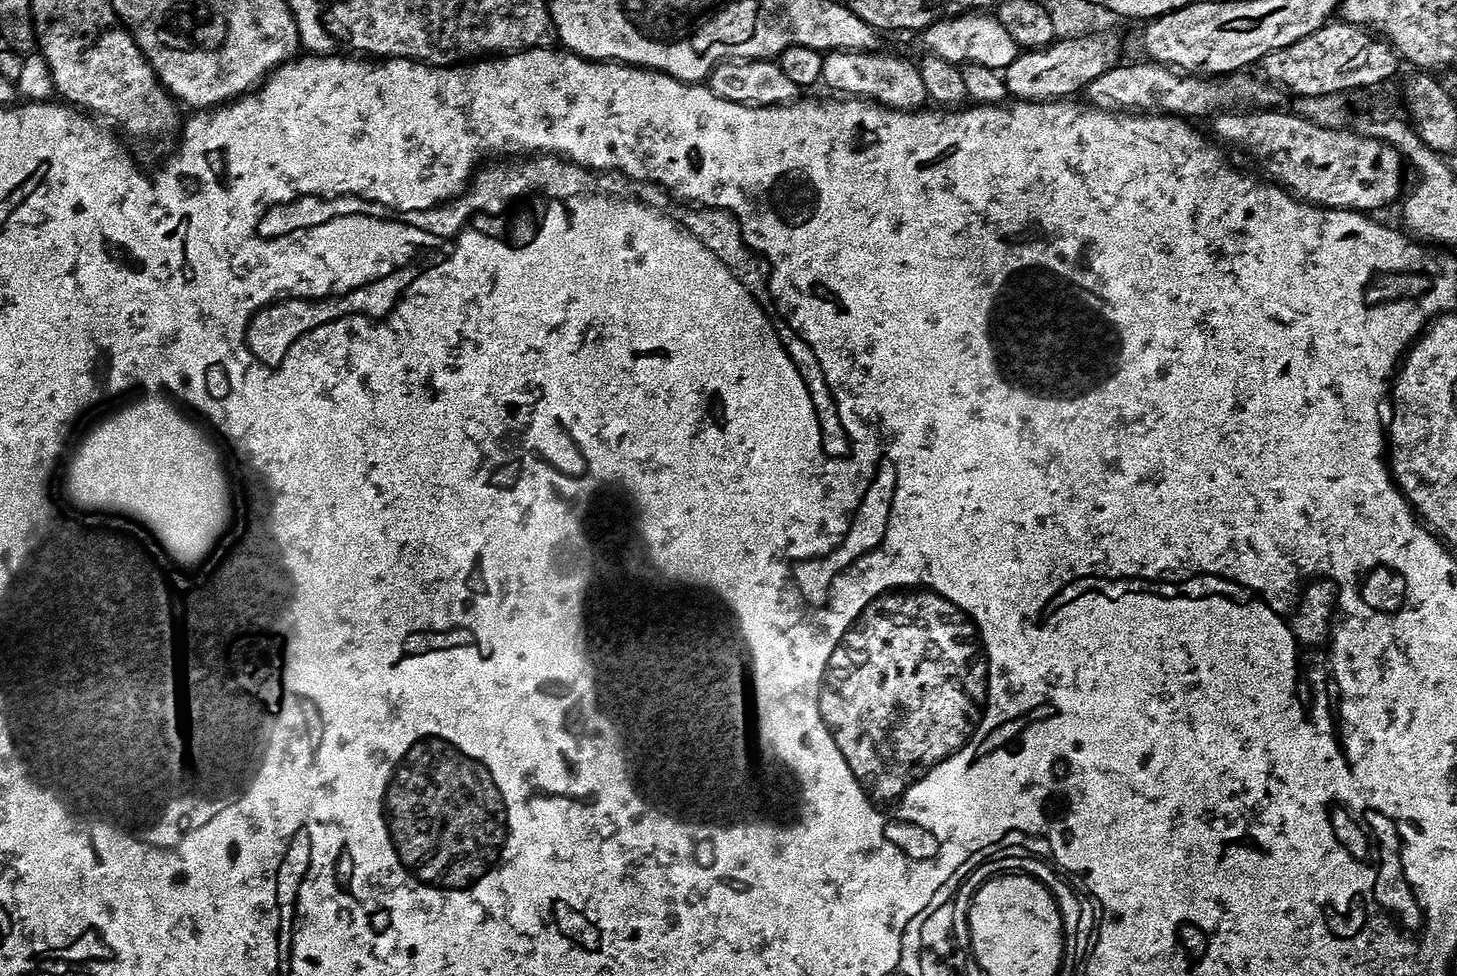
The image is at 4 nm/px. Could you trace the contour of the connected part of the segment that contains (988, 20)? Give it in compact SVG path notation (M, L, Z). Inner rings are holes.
M984 10L964 12L960 16L948 16L923 29L924 44L931 55L942 58L954 65L981 64L997 70L1003 70L1014 62L1018 49L1014 38L1006 31L1006 26L996 20L995 15Z

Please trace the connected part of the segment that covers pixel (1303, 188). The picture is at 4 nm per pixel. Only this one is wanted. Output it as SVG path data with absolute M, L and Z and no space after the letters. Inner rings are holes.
M1225 110L1211 117L1211 135L1216 135L1217 141L1225 140L1226 143L1249 152L1261 168L1259 171L1269 181L1287 188L1299 199L1317 204L1319 208L1351 208L1368 214L1373 211L1371 208L1384 208L1396 195L1401 195L1400 183L1404 180L1406 164L1393 144L1381 140L1378 136L1363 136L1360 132L1351 132L1348 126L1327 128L1301 116L1296 110L1276 111L1280 110Z

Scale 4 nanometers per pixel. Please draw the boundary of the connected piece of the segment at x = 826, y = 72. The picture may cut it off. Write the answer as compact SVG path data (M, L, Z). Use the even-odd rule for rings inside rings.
M837 50L824 56L822 74L823 87L833 88L833 93L843 94L848 98L871 100L885 104L888 108L897 108L903 112L915 112L929 103L930 97L926 85L922 82L922 74L915 63L911 64L904 56L891 56L881 50L867 52L849 52Z

